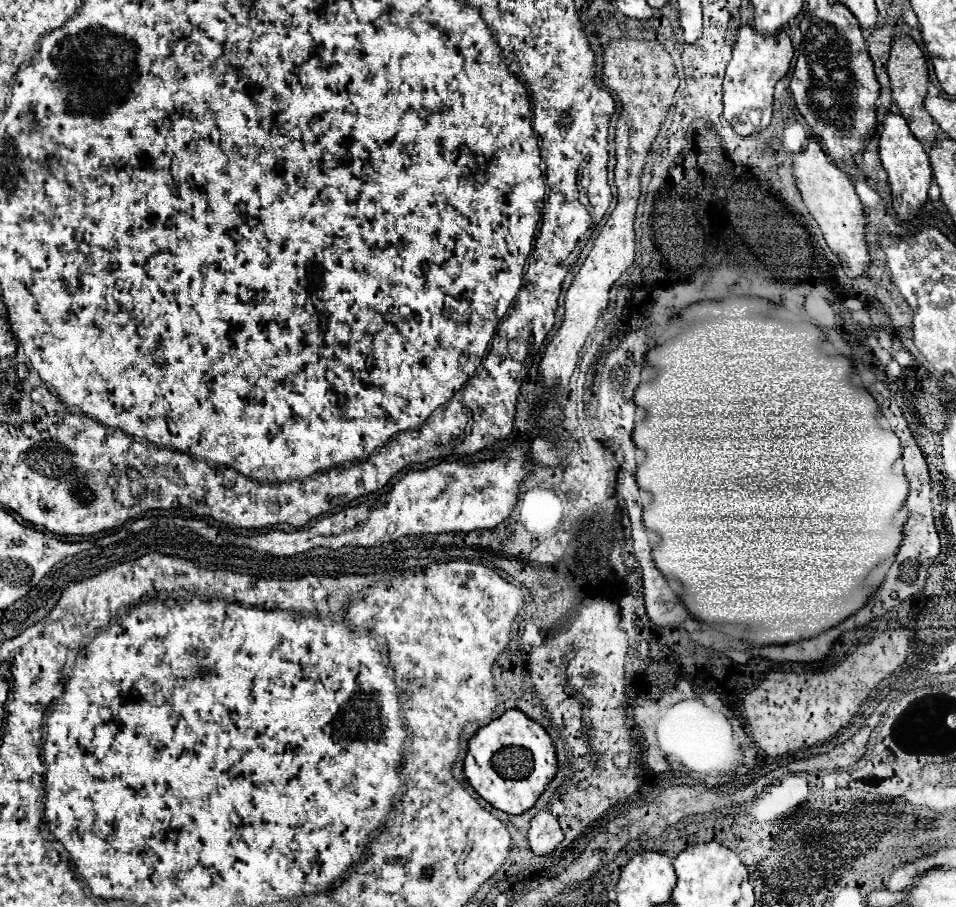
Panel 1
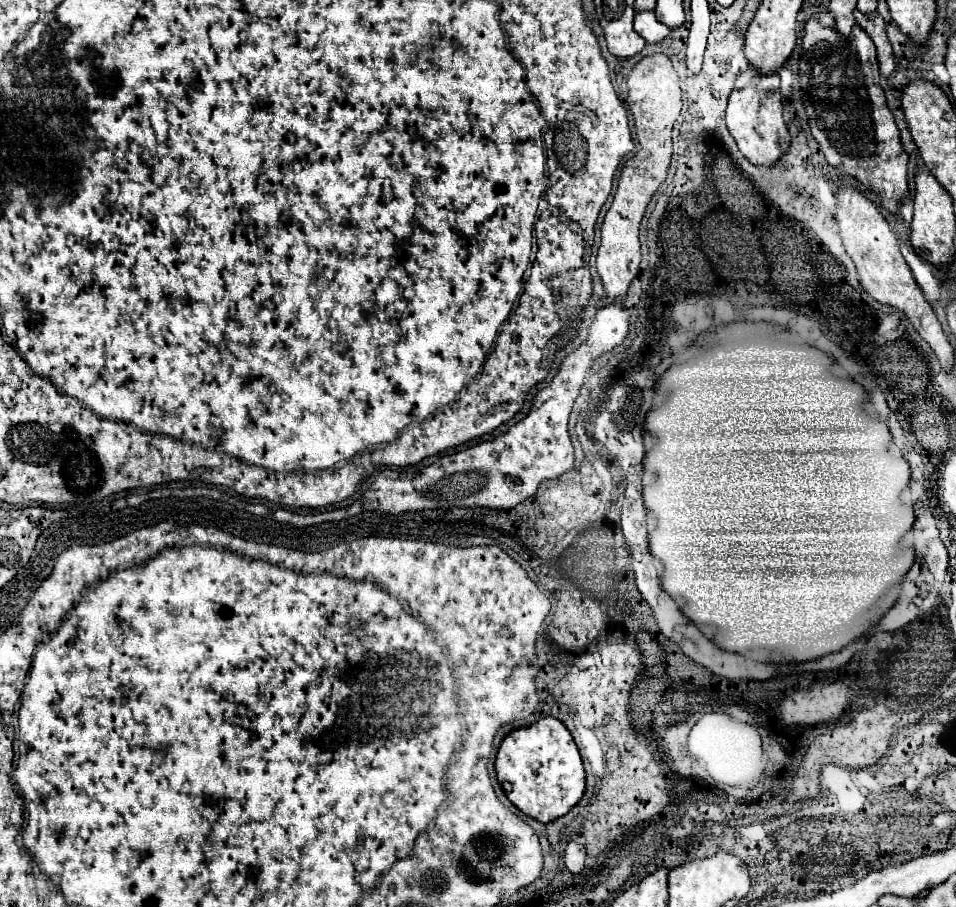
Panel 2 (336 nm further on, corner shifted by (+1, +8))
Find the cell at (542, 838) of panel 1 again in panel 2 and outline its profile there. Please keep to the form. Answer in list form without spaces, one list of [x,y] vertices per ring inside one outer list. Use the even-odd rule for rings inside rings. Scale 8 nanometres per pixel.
[[[567,842],[567,848],[565,848],[565,866],[569,868],[569,872],[573,874],[581,874],[581,870],[585,868],[585,846],[583,844],[577,844],[577,842]]]

